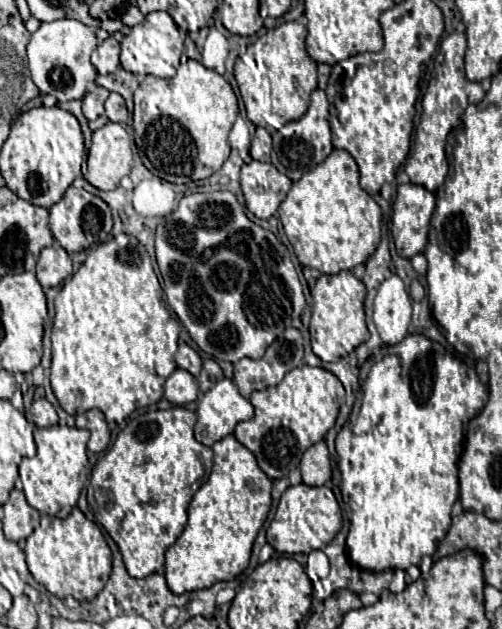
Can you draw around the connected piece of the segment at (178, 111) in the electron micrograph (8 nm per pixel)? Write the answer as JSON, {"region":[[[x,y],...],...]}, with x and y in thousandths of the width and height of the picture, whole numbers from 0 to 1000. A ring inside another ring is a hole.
{"region":[[[367,92],[343,127],[291,121],[267,143],[271,232],[291,245],[311,280],[375,293],[422,280],[458,248],[454,210],[474,184],[474,156],[434,114]]]}

